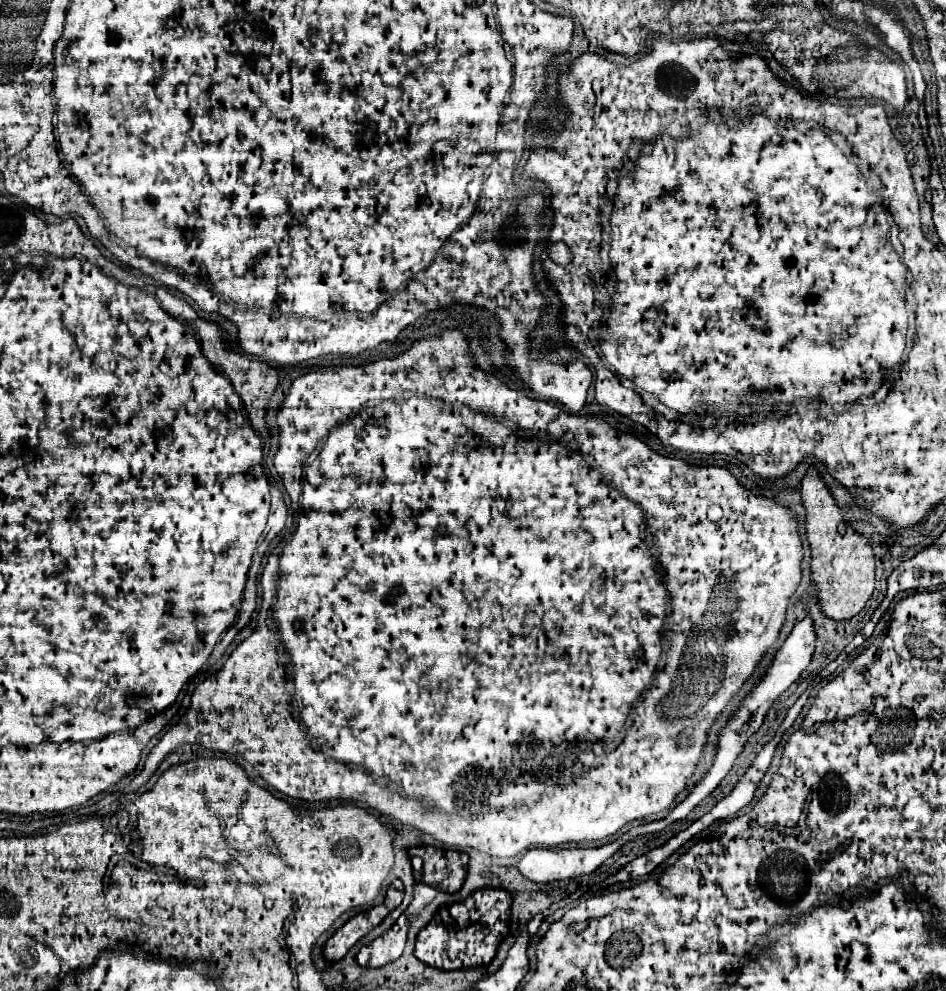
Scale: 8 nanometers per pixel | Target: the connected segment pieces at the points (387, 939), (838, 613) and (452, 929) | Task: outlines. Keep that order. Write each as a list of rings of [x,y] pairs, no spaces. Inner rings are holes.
[[[405,920],[404,926],[400,924],[399,931],[389,929],[371,944],[363,946],[357,954],[357,964],[363,968],[379,968],[397,960],[404,951],[409,924],[409,920]]]
[[[809,468],[801,484],[801,498],[805,506],[805,532],[811,548],[811,582],[817,590],[823,614],[835,622],[849,620],[863,610],[875,586],[875,556],[865,536],[855,534],[843,522],[843,510],[835,504],[827,486],[815,468]]]
[[[483,888],[475,890],[461,902],[439,908],[433,920],[417,934],[415,956],[427,966],[441,970],[487,966],[509,932],[511,900],[511,894],[503,888]]]

